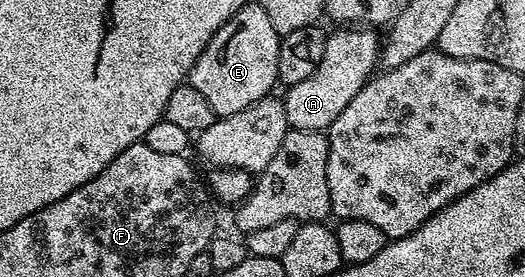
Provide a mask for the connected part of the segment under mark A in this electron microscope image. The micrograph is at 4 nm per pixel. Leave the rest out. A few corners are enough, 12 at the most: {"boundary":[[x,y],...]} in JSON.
{"boundary":[[357,25],[283,98],[292,130],[328,132],[373,78],[379,35]]}

